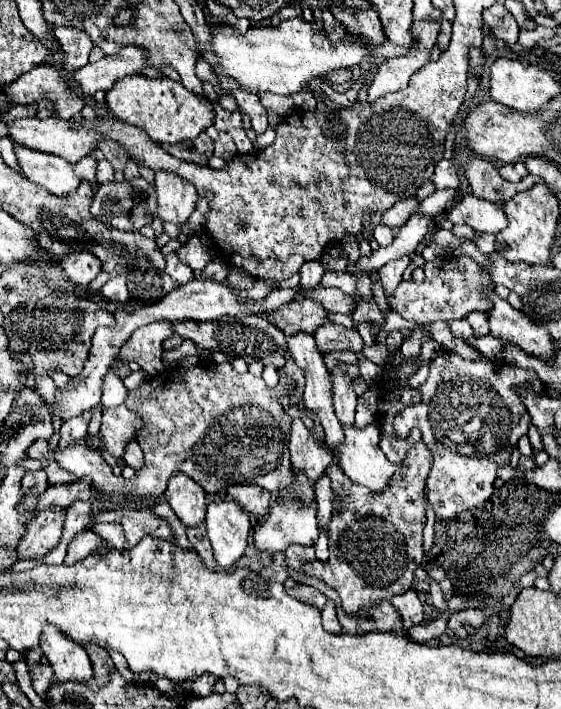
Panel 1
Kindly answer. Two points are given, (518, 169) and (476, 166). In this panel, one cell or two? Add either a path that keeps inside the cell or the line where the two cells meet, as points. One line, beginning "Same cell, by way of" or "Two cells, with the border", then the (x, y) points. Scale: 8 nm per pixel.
Two cells, with the border (499, 167), (499, 172), (501, 172), (503, 178), (506, 178), (508, 181), (511, 182), (520, 182), (525, 176), (527, 176), (527, 174)

